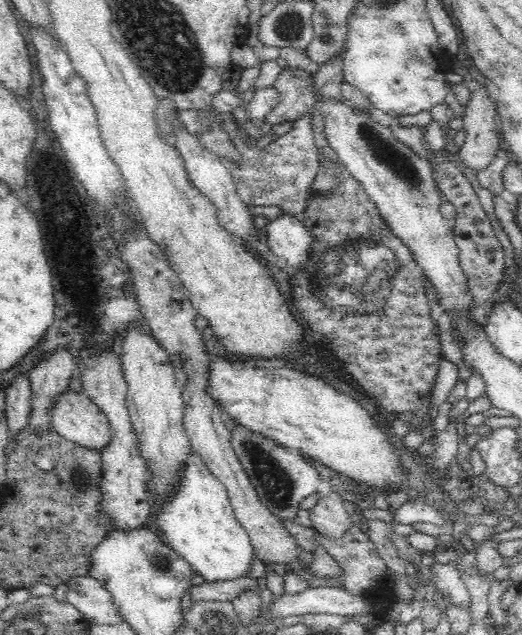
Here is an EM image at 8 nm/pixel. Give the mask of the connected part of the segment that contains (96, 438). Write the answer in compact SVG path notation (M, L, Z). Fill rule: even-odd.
M69 386L54 398L50 408L50 426L64 439L82 447L96 449L99 453L112 440L112 431L106 415L86 395L72 390Z

